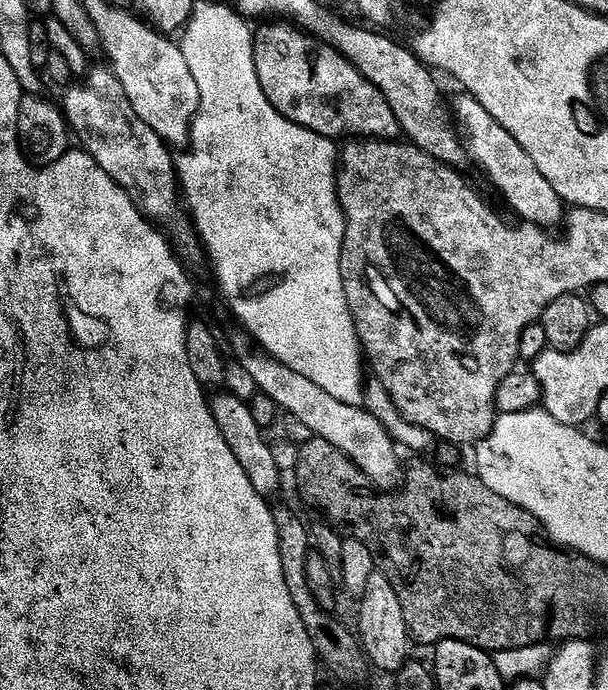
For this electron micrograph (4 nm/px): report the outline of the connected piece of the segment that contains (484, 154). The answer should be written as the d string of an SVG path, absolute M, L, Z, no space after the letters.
M460 94L452 102L452 110L457 125L462 129L469 157L480 164L493 184L503 192L509 204L522 216L520 218L543 228L550 227L550 224L559 219L561 221L564 216L562 199L515 136L502 127L472 96Z

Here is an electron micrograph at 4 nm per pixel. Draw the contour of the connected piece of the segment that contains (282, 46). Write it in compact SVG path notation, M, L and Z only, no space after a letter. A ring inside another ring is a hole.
M268 22L264 26L261 32L259 29L255 33L256 69L268 101L287 120L329 138L344 136L395 141L401 135L402 129L390 102L337 48L332 48L291 22Z

